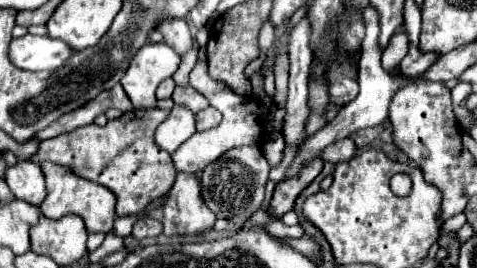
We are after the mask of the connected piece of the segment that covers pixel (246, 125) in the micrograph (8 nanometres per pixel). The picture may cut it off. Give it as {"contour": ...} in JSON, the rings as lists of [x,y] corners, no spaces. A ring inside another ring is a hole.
{"contour":[[[199,49],[199,61],[195,65],[195,69],[189,75],[189,83],[193,89],[197,89],[199,93],[203,93],[209,104],[213,105],[221,115],[221,123],[205,133],[195,133],[193,137],[189,137],[175,153],[173,153],[173,163],[177,171],[189,171],[189,173],[197,173],[199,169],[207,167],[209,163],[213,163],[217,157],[223,155],[223,151],[229,151],[233,147],[243,147],[243,145],[255,145],[261,143],[263,139],[263,125],[259,121],[261,115],[260,102],[241,97],[233,93],[222,81],[215,81],[207,75],[207,59],[205,59],[205,49]]]}

